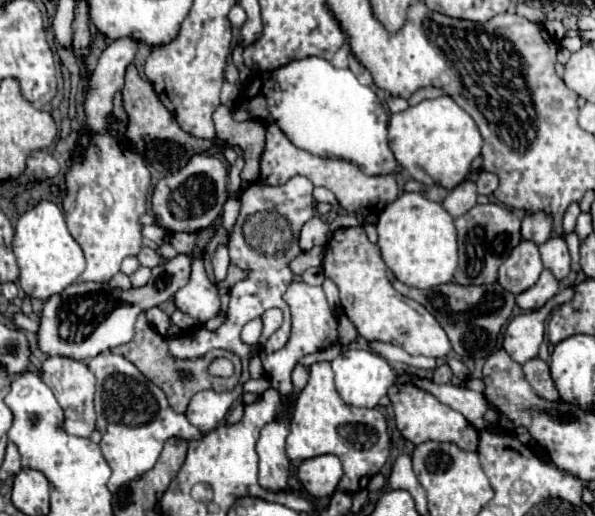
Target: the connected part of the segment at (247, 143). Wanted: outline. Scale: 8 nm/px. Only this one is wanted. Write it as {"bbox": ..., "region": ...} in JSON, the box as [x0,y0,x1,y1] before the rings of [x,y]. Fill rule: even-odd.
{"bbox":[216,107,266,183],"region":[[[226,107],[226,113],[222,113],[222,123],[216,117],[216,131],[218,131],[218,139],[224,141],[228,147],[238,147],[244,153],[244,169],[240,174],[242,181],[252,183],[258,179],[258,163],[264,151],[264,131],[266,127],[256,121],[242,121],[236,123],[232,119],[232,109]]]}

